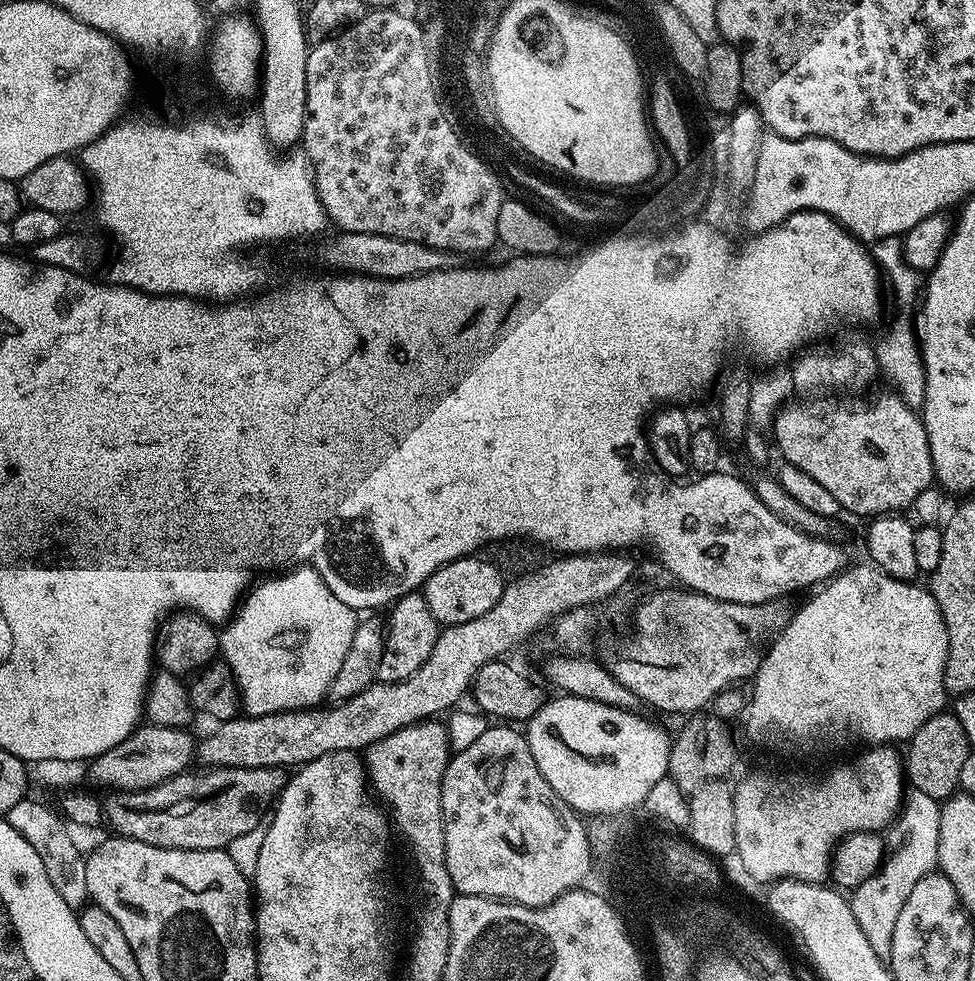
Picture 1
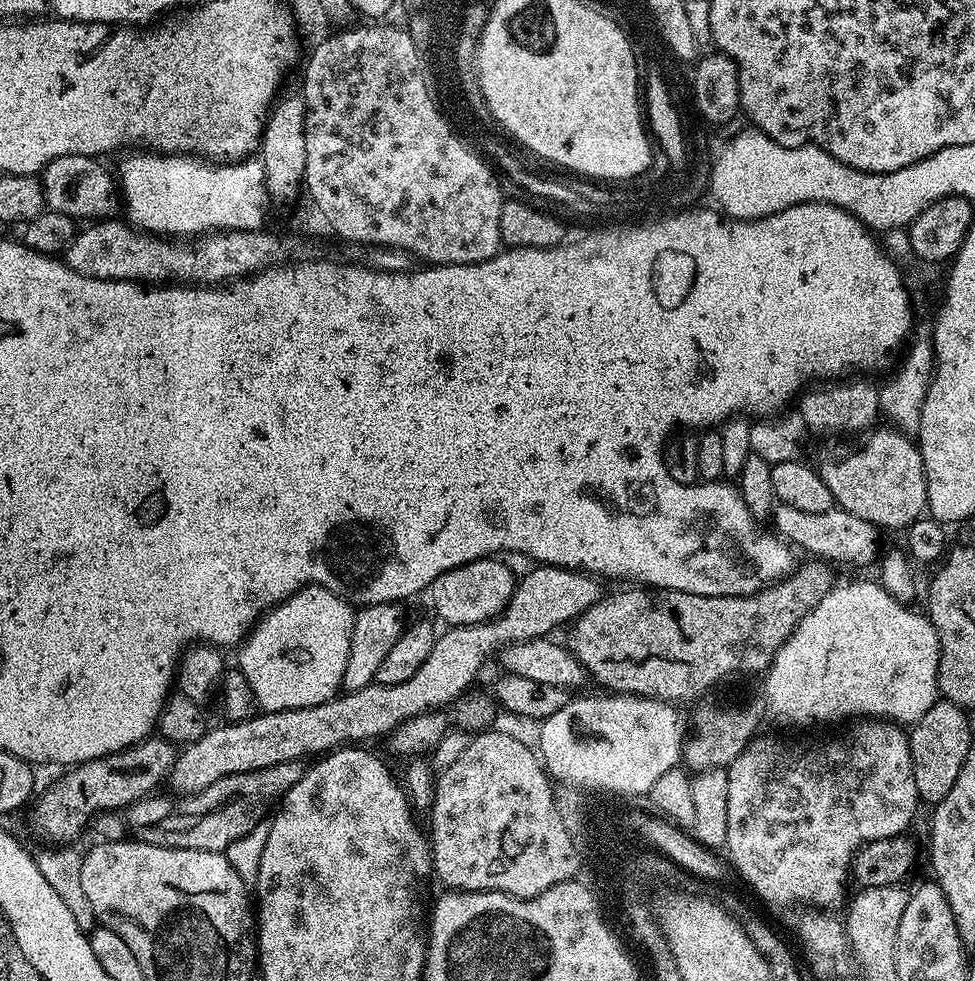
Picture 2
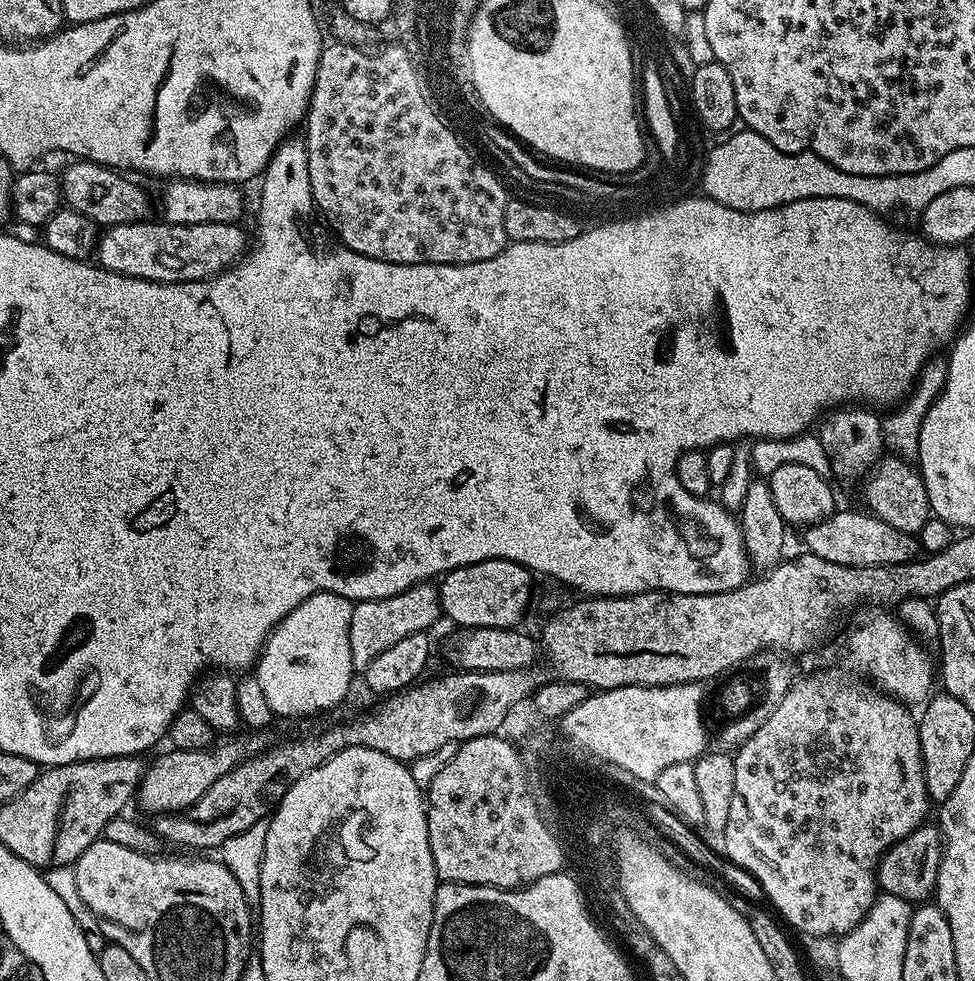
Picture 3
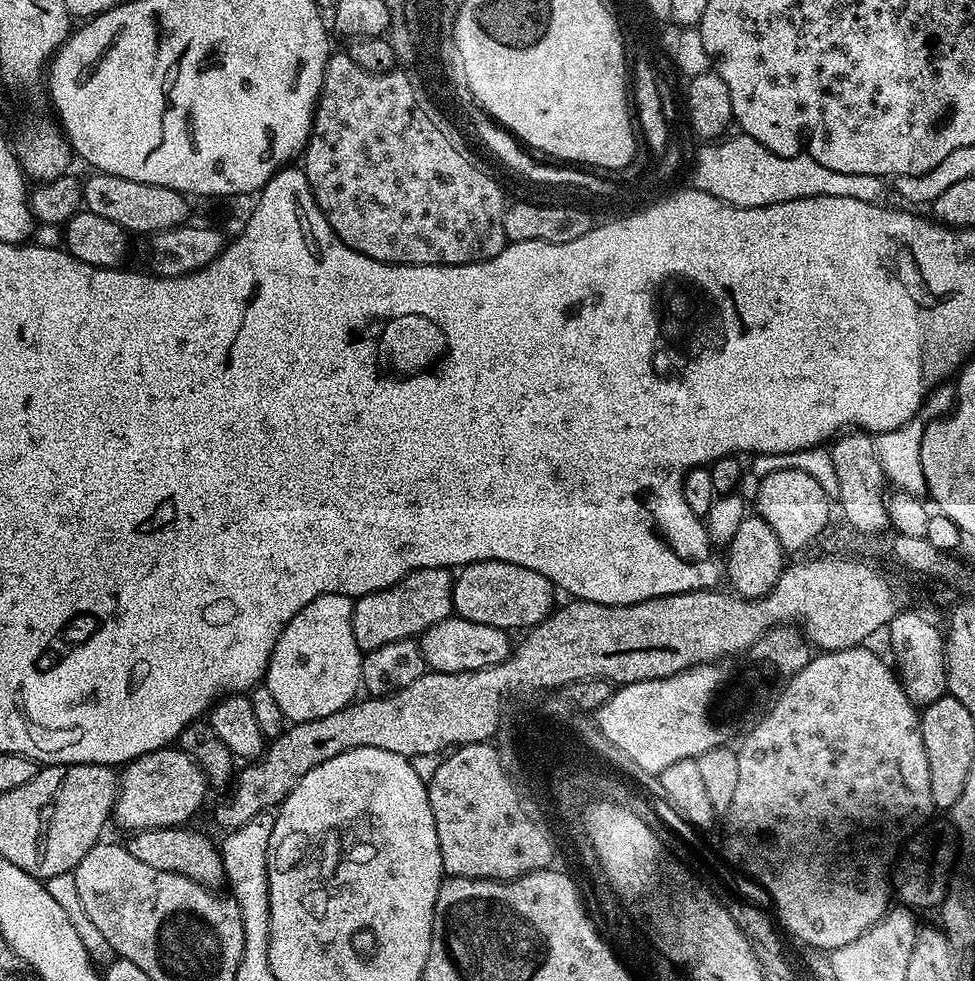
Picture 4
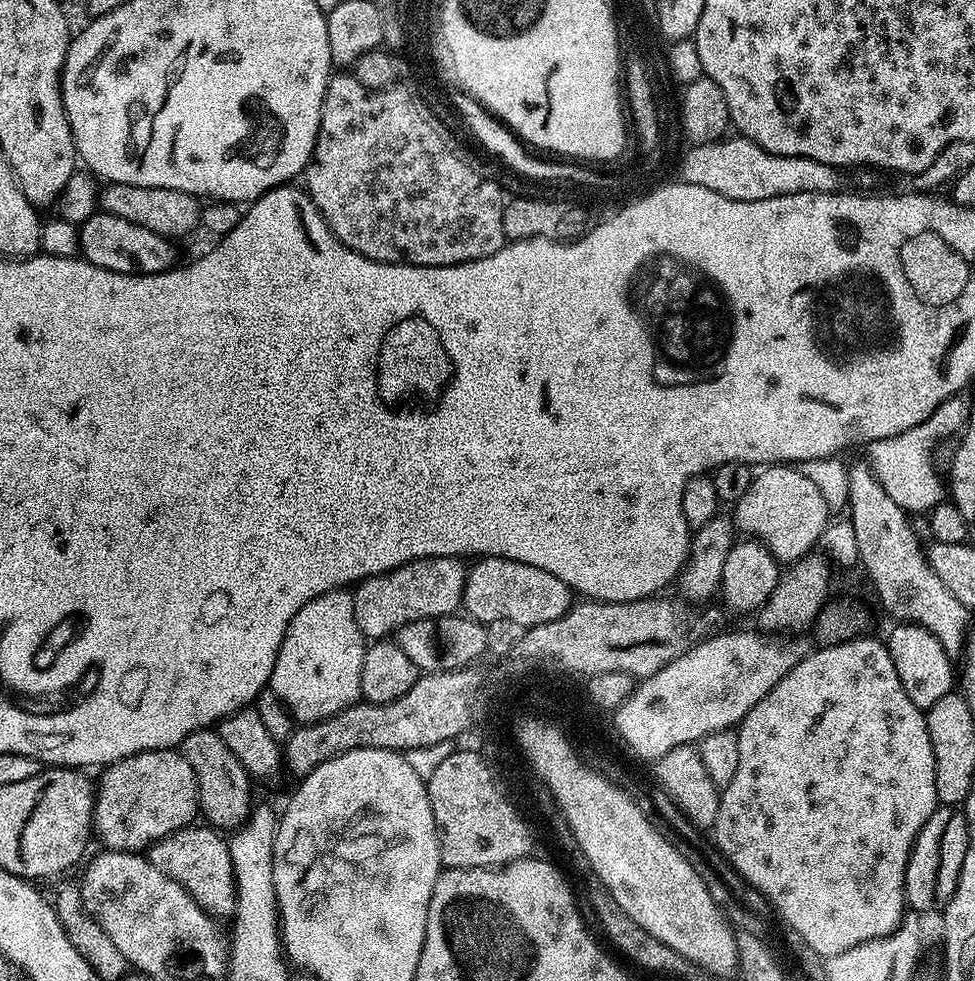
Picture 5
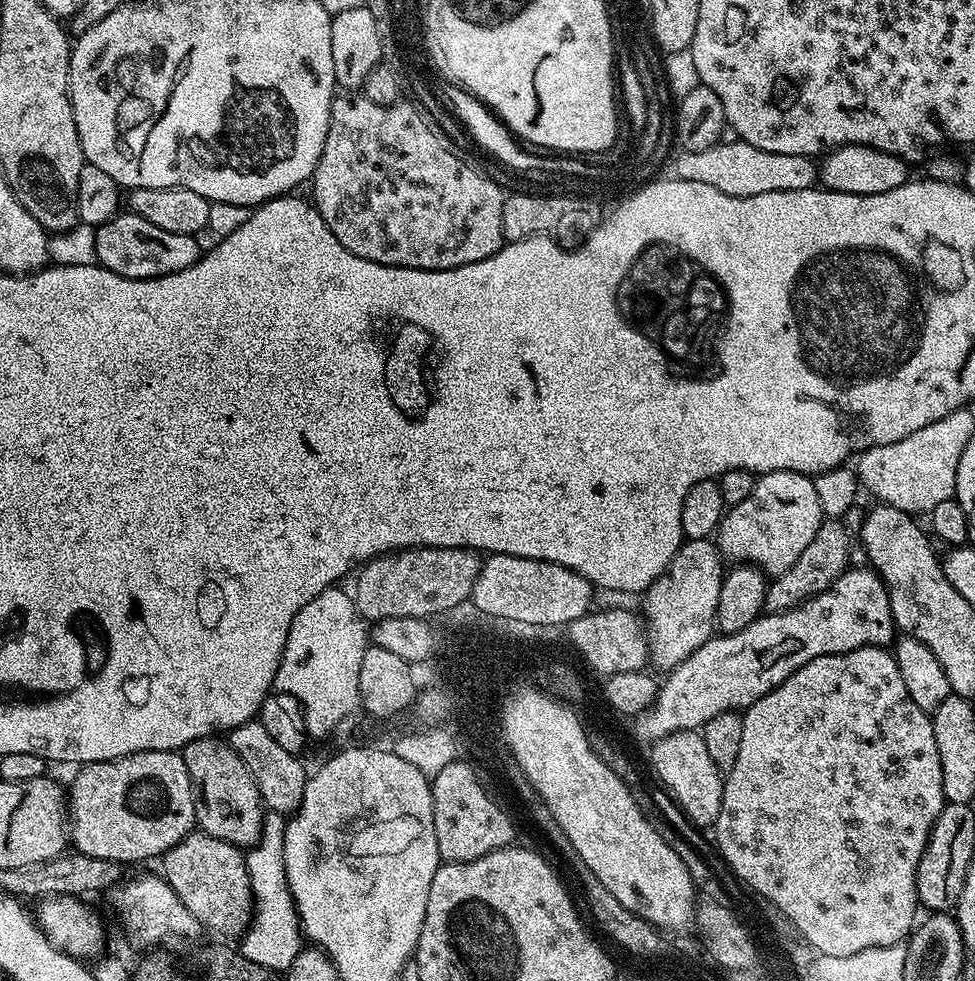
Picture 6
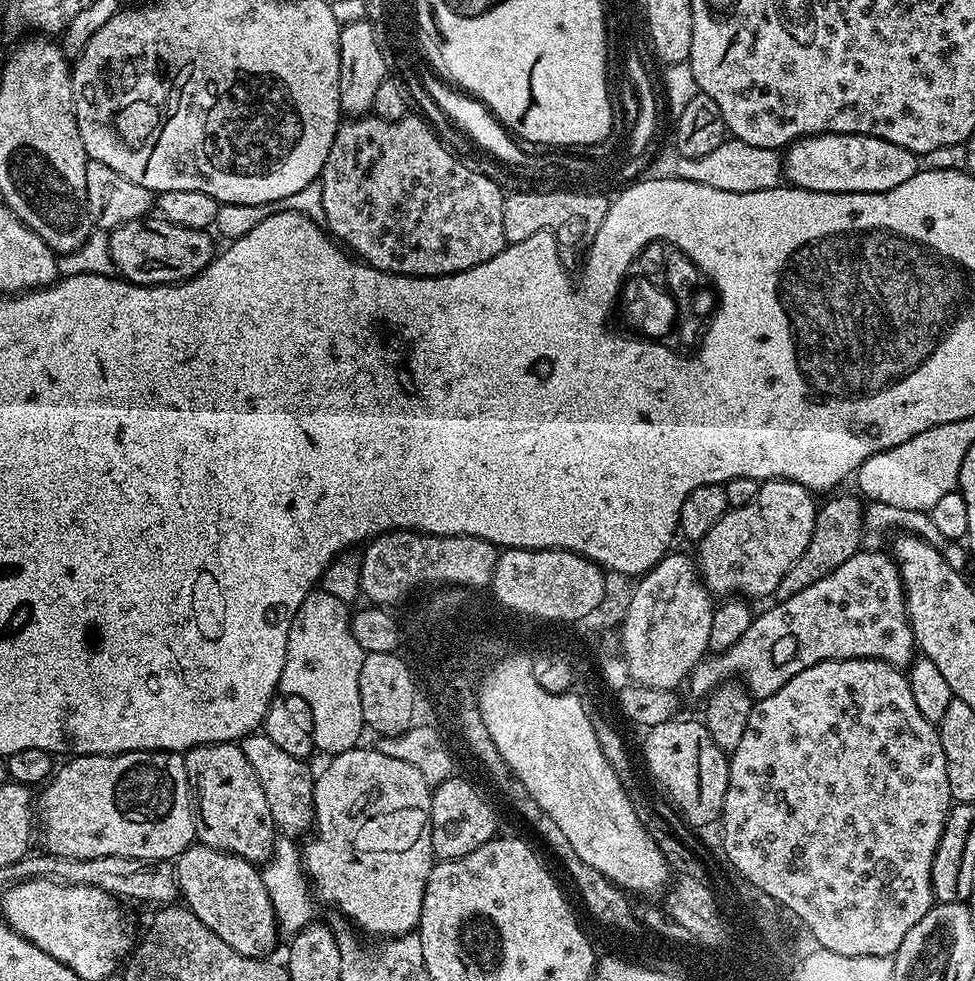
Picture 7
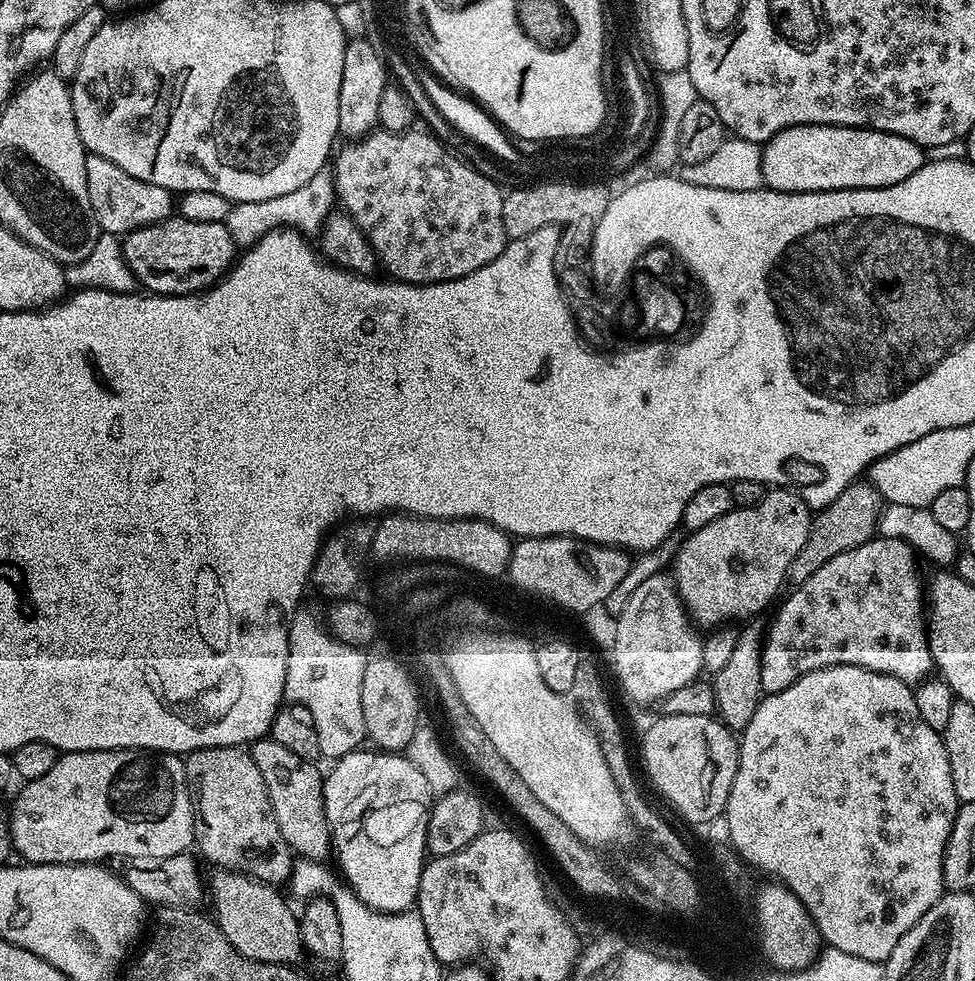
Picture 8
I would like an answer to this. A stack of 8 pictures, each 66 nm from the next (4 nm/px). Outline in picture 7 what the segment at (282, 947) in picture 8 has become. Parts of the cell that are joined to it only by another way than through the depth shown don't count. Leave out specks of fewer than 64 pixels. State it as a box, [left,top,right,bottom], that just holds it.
[174,842,278,957]

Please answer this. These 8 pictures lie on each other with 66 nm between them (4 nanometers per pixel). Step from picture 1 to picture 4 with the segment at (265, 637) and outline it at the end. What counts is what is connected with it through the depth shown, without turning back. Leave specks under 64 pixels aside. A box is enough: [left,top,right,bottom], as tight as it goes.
[266,592,362,724]

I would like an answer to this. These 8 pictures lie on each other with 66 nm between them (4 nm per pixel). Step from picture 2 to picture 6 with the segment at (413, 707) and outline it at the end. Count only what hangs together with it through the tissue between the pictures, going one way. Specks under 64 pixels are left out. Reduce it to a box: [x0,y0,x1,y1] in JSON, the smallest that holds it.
[66,751,197,864]

